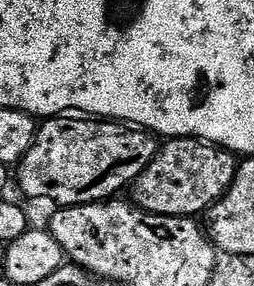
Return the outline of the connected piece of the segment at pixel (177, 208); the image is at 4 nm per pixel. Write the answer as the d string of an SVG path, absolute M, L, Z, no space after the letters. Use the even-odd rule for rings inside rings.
M172 138L167 141L168 144L159 149L150 166L138 174L138 178L133 180L130 185L131 203L143 212L153 212L163 216L187 216L196 218L207 213L216 201L220 200L227 192L229 185L232 184L232 178L236 175L238 160L235 155L229 154L214 144L205 144L202 140L193 140L191 138Z

